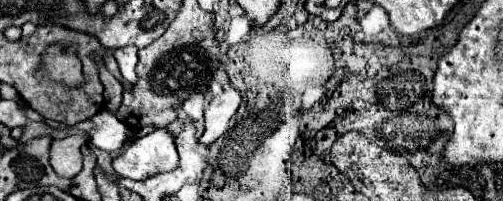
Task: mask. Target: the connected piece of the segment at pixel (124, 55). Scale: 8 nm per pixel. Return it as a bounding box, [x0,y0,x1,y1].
[113,46,137,82]

